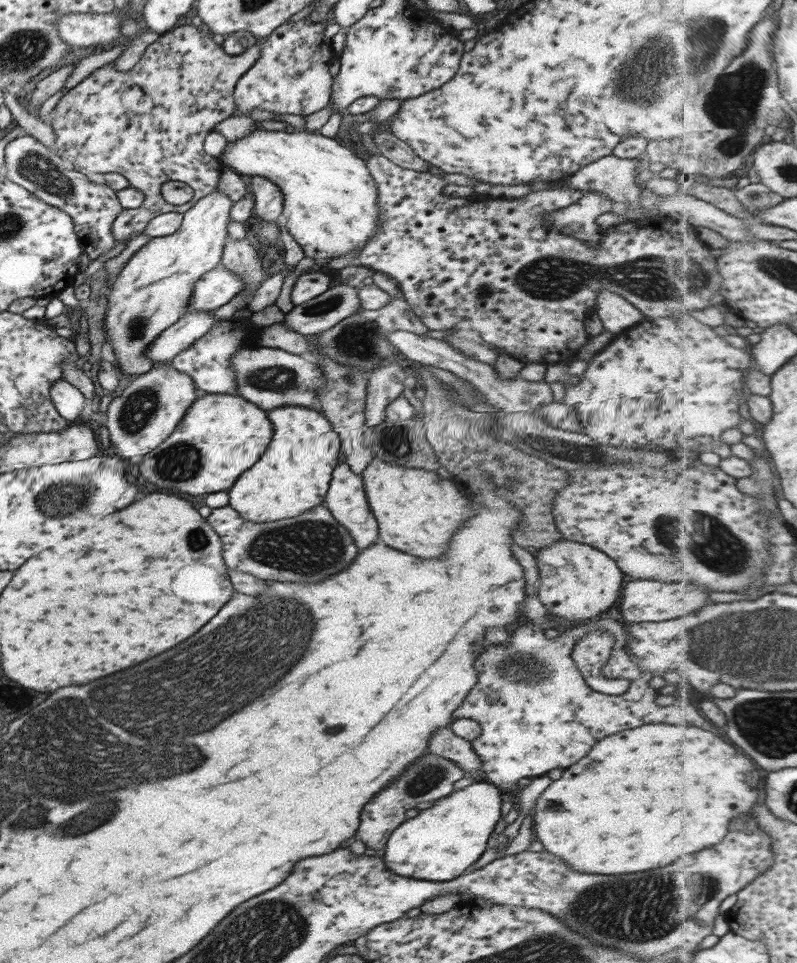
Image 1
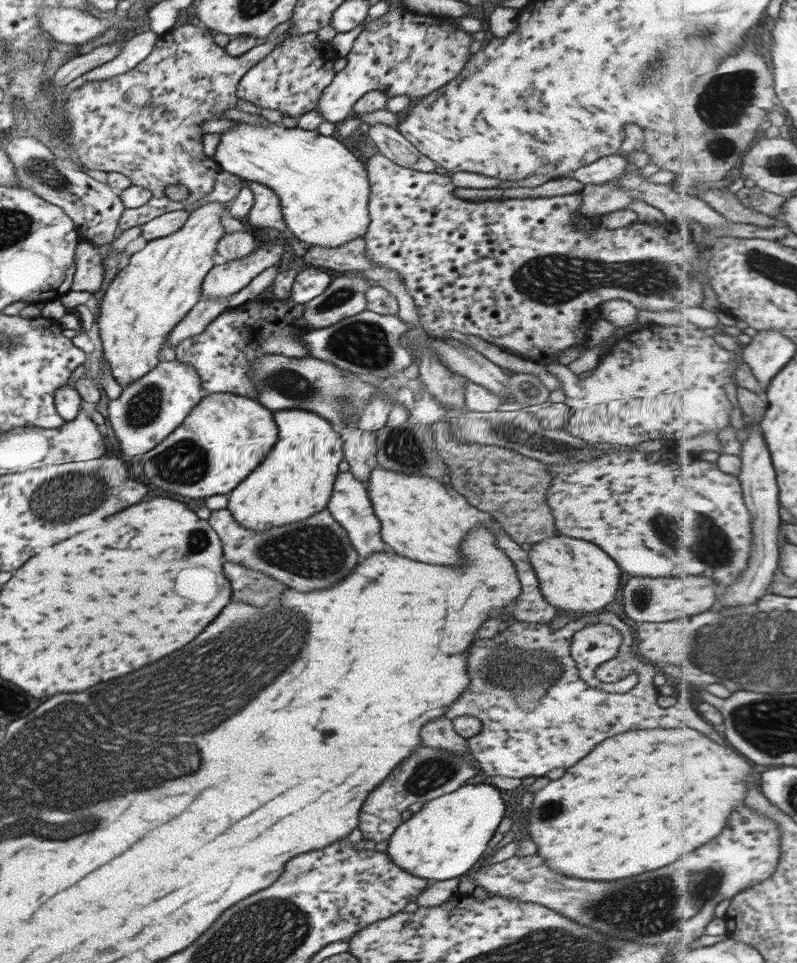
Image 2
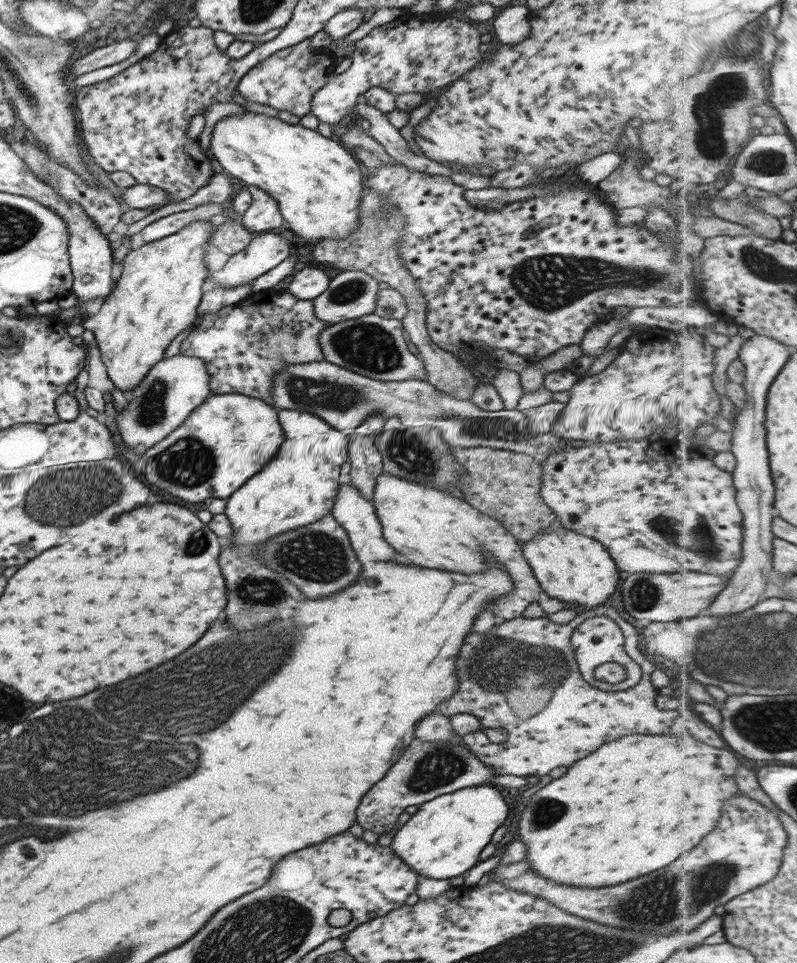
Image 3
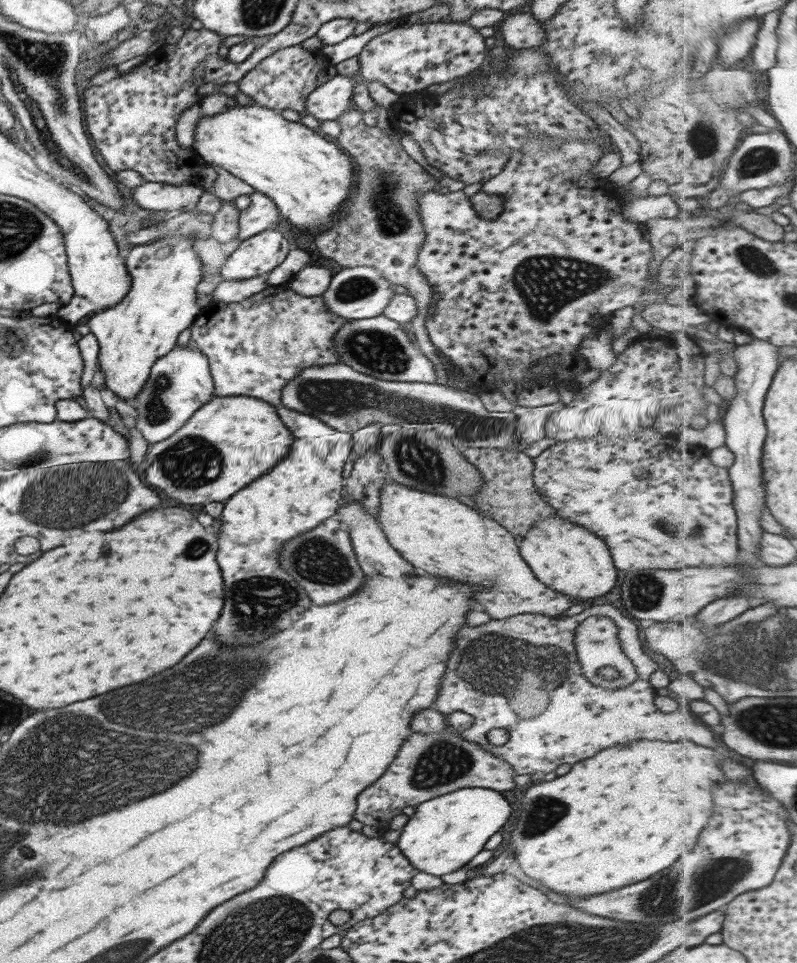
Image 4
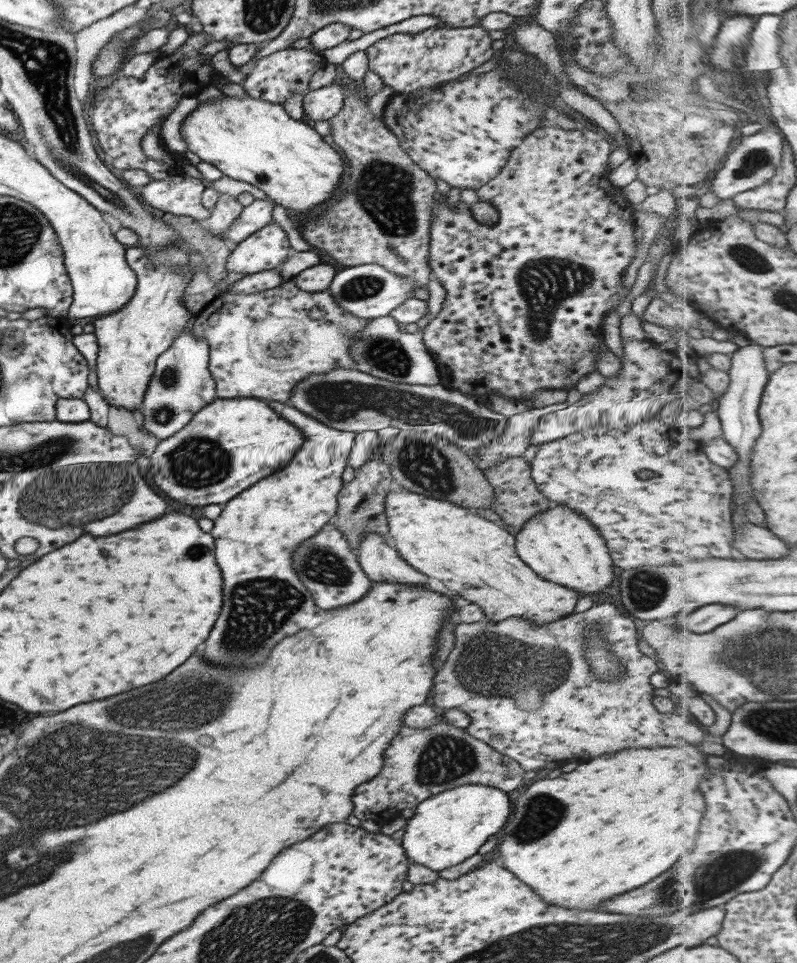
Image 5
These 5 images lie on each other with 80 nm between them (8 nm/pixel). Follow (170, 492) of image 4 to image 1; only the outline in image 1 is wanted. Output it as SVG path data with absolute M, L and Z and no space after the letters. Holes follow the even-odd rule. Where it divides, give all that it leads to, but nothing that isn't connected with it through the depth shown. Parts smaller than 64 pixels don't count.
M206 393L190 404L173 432L159 446L142 456L138 470L140 476L155 486L171 488L191 496L227 491L241 472L259 460L271 438L271 432L273 430L265 410L237 395Z

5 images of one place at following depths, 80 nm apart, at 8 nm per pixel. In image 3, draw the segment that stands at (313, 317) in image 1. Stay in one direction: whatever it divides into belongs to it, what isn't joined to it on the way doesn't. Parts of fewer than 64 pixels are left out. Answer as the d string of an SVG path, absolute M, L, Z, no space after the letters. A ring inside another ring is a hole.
M342 271L331 278L328 288L312 300L315 319L331 325L373 314L382 285L361 271Z

